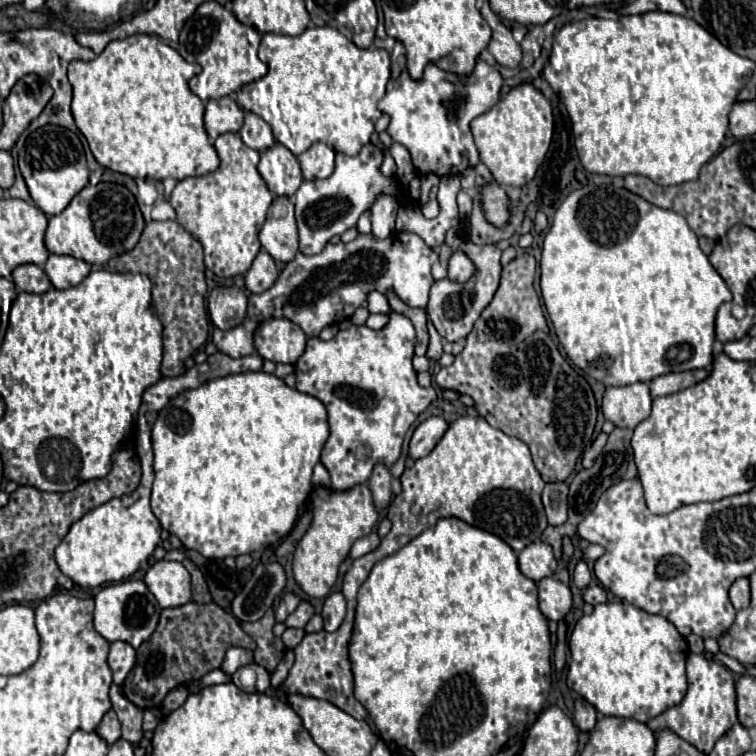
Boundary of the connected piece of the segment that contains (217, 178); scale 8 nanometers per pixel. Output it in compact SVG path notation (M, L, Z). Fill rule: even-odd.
M220 134L214 148L220 156L220 166L210 174L180 180L170 194L170 204L176 210L176 222L200 240L205 268L216 276L230 278L244 274L260 252L258 232L274 196L256 170L260 154L248 148L240 134Z

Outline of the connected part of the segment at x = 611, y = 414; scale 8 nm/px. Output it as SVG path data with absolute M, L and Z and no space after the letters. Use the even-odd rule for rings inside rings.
M646 382L610 386L602 398L602 414L614 426L636 428L642 420L650 416L652 396Z

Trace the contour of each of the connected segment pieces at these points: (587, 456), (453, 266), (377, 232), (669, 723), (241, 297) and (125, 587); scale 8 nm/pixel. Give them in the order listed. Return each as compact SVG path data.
M601 432L590 446L583 452L581 457L581 464L583 468L590 468L594 464L596 458L602 453L604 446L608 440L608 435Z
M460 250L454 252L448 262L448 278L454 282L466 282L470 274L474 274L474 264L470 262L470 258Z
M378 198L378 202L374 202L374 206L370 208L370 212L372 212L372 236L376 240L384 240L394 232L398 206L400 204L394 202L394 198Z
M704 654L688 656L686 674L688 674L688 692L682 698L682 702L652 718L648 722L648 728L654 732L654 736L658 736L664 730L670 730L688 744L692 744L698 752L708 754L714 748L714 744L724 736L724 732L738 722L734 676L722 664L704 658Z
M216 286L208 296L208 312L220 330L230 330L246 316L246 294L238 286Z
M124 580L104 586L96 596L96 610L94 610L94 628L108 640L108 642L130 642L134 648L138 648L144 640L150 638L150 634L156 630L158 618L160 618L160 606L154 598L154 594L146 588L144 580Z

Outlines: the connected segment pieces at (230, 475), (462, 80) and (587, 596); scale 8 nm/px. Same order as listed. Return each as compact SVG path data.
M262 370L240 372L240 374L232 374L232 376L224 376L224 378L210 380L206 384L200 384L198 388L186 390L186 392L178 394L176 398L172 398L168 402L168 406L158 412L158 418L152 426L154 474L156 474L150 498L152 512L160 520L162 528L166 528L170 534L178 536L186 548L196 550L202 556L212 558L212 560L222 560L228 556L236 558L240 554L250 554L250 552L264 550L266 546L274 546L284 536L288 536L288 532L294 528L300 504L306 502L308 492L312 488L312 468L320 460L320 452L322 452L326 438L328 438L328 418L326 418L326 408L322 406L322 402L318 402L318 398L314 398L314 396L302 394L296 388L286 386L286 382L274 374L266 374Z
M476 58L476 66L470 74L452 74L452 72L440 70L436 64L428 64L424 68L424 74L420 80L410 78L408 70L402 70L402 74L388 84L386 96L378 102L378 110L386 112L390 116L388 134L392 136L394 142L400 142L402 146L408 148L408 152L412 154L412 162L420 174L434 172L438 176L450 176L450 174L458 176L468 166L476 166L480 162L476 144L472 140L470 122L476 116L490 110L500 100L502 84L504 84L504 80L502 80L500 72L480 58Z
M594 584L594 586L588 586L588 588L584 590L584 600L586 600L588 604L592 604L592 606L604 604L604 602L608 600L608 594L606 594L606 590L604 590L600 584Z

